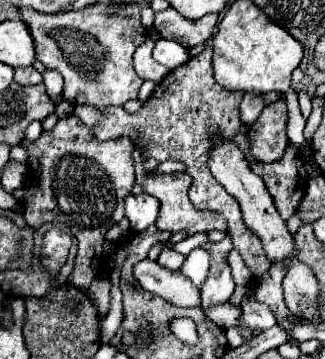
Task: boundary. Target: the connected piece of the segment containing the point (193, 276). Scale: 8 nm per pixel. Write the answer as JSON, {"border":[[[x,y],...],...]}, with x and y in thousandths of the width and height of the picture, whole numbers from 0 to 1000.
{"border":[[[603,691],[578,708],[572,730],[560,735],[560,747],[548,752],[554,763],[566,763],[572,774],[591,780],[591,791],[603,791],[603,802],[615,808],[622,791],[628,791],[628,774],[640,774],[640,758],[646,758],[646,730],[652,730],[652,713],[622,696],[622,691]]]}

